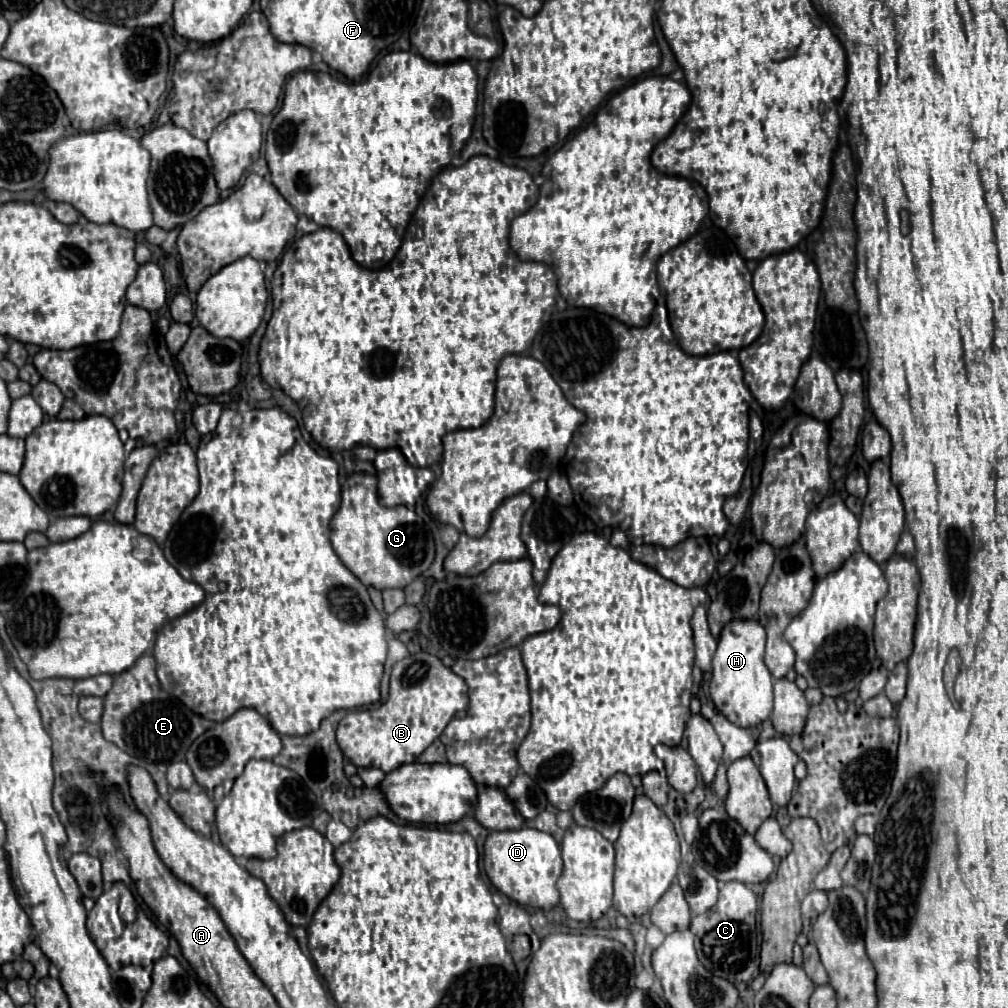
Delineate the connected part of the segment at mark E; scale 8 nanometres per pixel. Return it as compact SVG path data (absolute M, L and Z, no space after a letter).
M149 653L141 655L131 669L115 675L113 687L105 695L103 701L105 701L105 711L103 711L103 717L101 717L101 727L103 727L105 739L115 743L119 749L123 749L125 753L139 759L145 765L157 765L159 763L159 765L167 767L169 763L185 761L185 753L187 753L189 745L211 727L209 719L193 713L179 699L175 699L173 695L169 695L167 691L161 689L159 679L155 675L155 659Z

